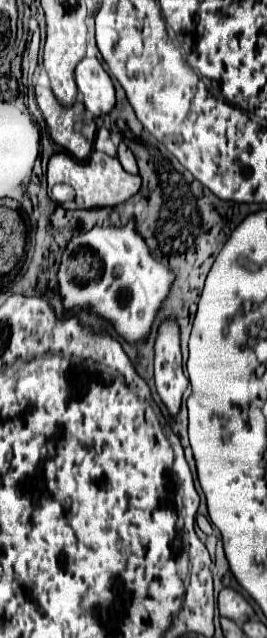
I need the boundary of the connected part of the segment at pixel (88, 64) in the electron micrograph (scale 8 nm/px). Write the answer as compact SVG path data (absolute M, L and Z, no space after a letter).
M83 58L75 68L77 88L83 94L87 112L95 118L105 116L115 106L115 88L109 74L103 70L97 58Z

